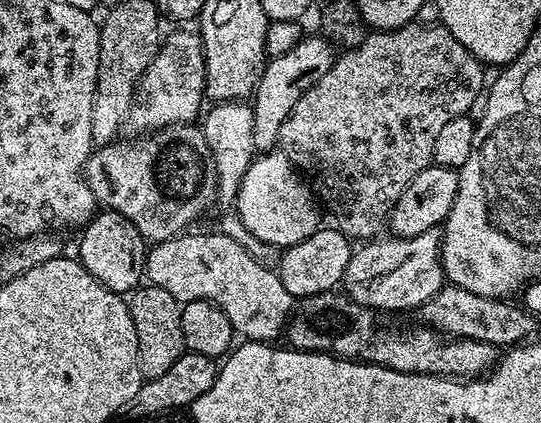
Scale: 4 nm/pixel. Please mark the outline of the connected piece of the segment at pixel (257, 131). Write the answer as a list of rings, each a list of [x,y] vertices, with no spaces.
[[[307,34],[289,53],[280,53],[280,57],[270,59],[252,96],[252,141],[254,150],[258,153],[273,152],[278,147],[280,125],[288,121],[288,113],[296,109],[296,101],[332,69],[336,58],[336,48],[333,43],[323,39],[321,34]]]

